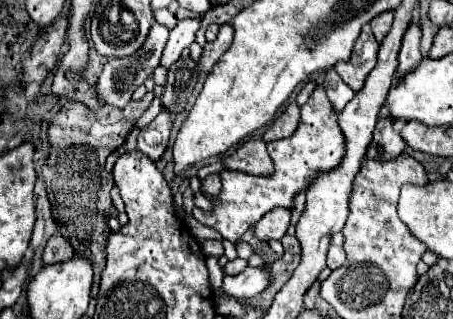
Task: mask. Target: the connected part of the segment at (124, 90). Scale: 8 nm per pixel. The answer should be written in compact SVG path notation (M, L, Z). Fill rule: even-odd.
M153 23L151 31L149 31L149 39L145 41L145 47L141 47L141 51L137 51L137 55L131 55L129 59L109 59L99 75L99 81L97 81L97 97L101 103L107 103L107 105L113 105L113 107L119 107L123 109L129 101L131 101L131 95L133 91L145 83L147 77L151 77L153 69L159 65L159 59L161 59L161 51L167 43L167 37L169 37L169 31L159 25L159 23Z

